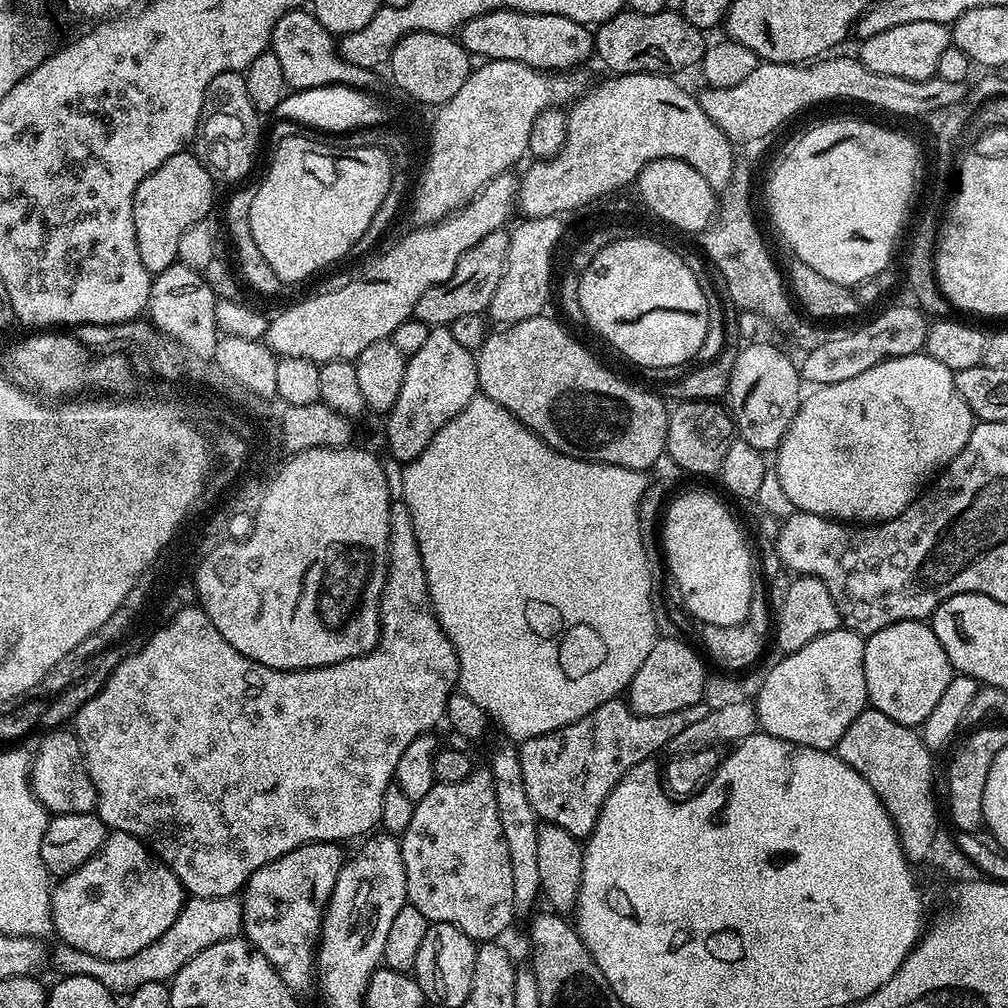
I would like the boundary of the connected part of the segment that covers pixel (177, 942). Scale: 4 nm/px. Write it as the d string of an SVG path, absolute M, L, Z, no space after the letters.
M239 895L223 896L222 898L198 898L197 896L185 899L184 908L178 914L174 926L162 934L146 950L138 950L130 958L121 960L96 960L90 954L79 952L76 948L60 946L56 953L51 953L50 964L60 971L61 977L89 976L98 978L102 986L106 986L114 994L133 992L138 986L146 982L168 982L176 975L176 971L194 954L202 954L206 946L214 946L223 940L235 940L241 935L244 923L242 922L242 900Z

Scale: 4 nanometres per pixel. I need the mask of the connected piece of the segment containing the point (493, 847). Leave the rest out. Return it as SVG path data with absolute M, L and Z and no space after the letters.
M473 770L464 781L453 784L435 783L430 794L426 794L426 798L415 801L415 805L414 818L410 818L410 826L406 826L404 835L399 837L402 862L406 870L407 903L422 910L422 914L431 923L454 926L458 930L462 930L462 934L466 934L471 940L477 942L499 941L500 935L511 926L512 919L517 919L518 913L514 906L514 878L510 871L510 854L506 850L506 842L502 838L502 822L498 822L498 798L494 796L492 775L486 770Z

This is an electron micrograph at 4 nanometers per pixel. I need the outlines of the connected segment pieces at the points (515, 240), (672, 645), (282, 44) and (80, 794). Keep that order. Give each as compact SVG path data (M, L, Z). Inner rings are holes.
M543 216L540 219L527 217L509 233L510 250L508 251L508 265L502 274L502 282L498 282L498 290L494 290L494 298L490 298L490 306L487 315L493 321L497 320L497 325L507 326L517 324L526 318L534 318L545 311L548 304L548 295L552 292L552 255L556 252L556 246L562 238L564 232L562 220L557 216Z
M668 636L657 639L654 650L638 666L638 674L628 684L626 703L637 716L665 716L683 708L693 708L704 699L705 661L701 653ZM700 656L701 660L700 661Z
M311 11L288 12L274 26L271 51L278 54L278 62L286 74L289 89L330 86L331 84L351 85L353 88L368 90L372 84L373 69L359 68L346 62L338 51L333 33L327 32Z
M52 730L48 737L40 744L36 756L31 757L32 789L36 800L42 802L42 806L50 814L61 816L62 814L82 814L83 812L95 812L96 791L94 782L86 770L84 751L79 738L72 730Z

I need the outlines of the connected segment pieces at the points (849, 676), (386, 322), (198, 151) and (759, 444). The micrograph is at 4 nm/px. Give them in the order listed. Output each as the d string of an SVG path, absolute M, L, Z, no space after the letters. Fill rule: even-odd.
M841 626L830 634L814 638L814 642L806 642L802 650L781 655L779 657L781 660L762 676L760 691L754 696L759 731L765 732L767 736L817 748L823 752L835 749L842 734L850 730L850 722L854 722L854 718L858 718L858 714L863 712L868 704L864 673L864 641L865 637Z
M505 174L494 178L460 211L451 212L444 220L437 220L434 224L413 227L413 232L406 233L389 252L382 253L369 266L369 280L352 280L333 292L320 292L317 296L308 296L305 300L290 305L285 312L278 313L276 317L272 316L268 321L266 335L268 347L277 357L306 358L318 365L329 364L332 360L355 361L356 356L362 354L366 346L370 346L370 342L389 339L394 330L402 326L402 322L413 319L418 298L422 298L422 294L426 294L426 290L430 290L435 284L446 282L446 278L454 274L466 250L478 246L478 242L482 242L486 234L494 234L505 227L508 215L517 207L517 187L518 180L515 175L512 177L512 174Z
M223 72L210 82L206 90L206 98L200 115L200 128L196 132L194 141L195 155L208 168L213 181L240 180L252 168L256 160L256 147L260 144L260 120L256 107L250 102L250 94L246 94L246 82L243 75L238 72Z
M745 343L734 362L734 374L730 374L730 386L726 393L726 404L739 439L750 442L750 446L759 452L775 453L800 408L800 384L802 377L797 361L792 361L782 349L772 344Z

